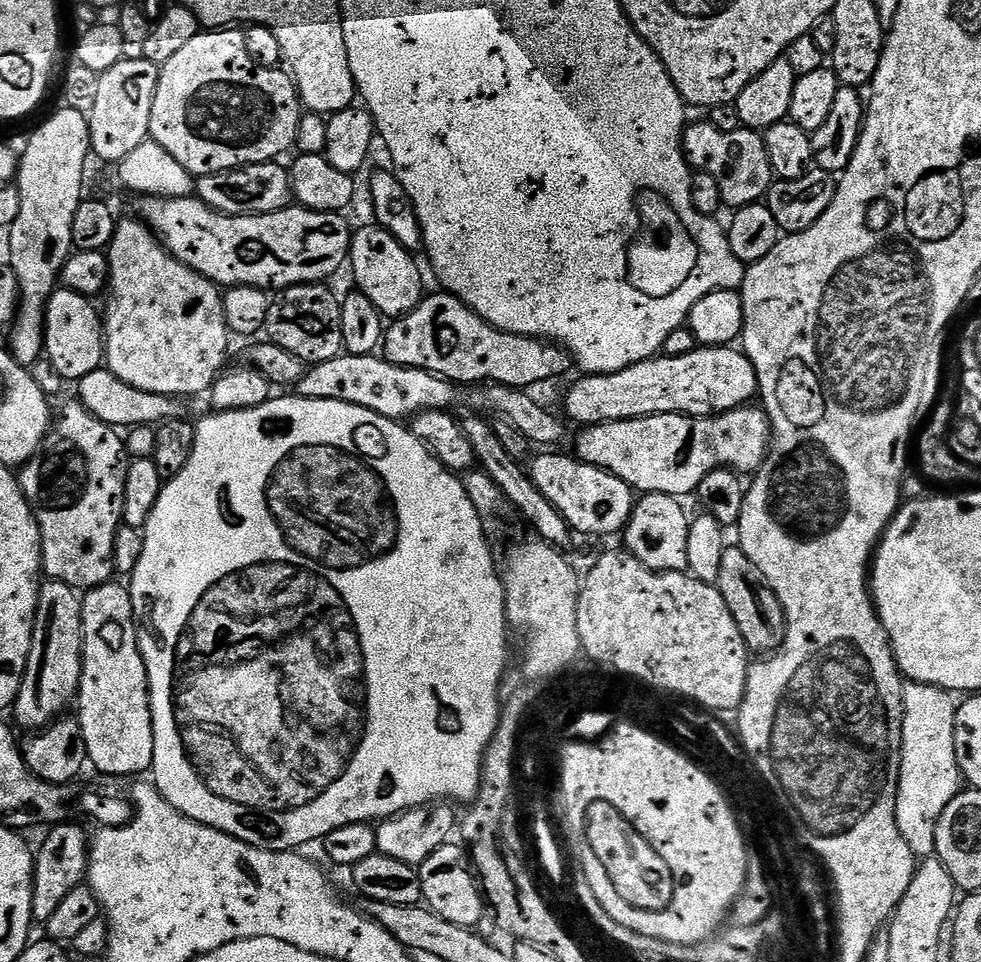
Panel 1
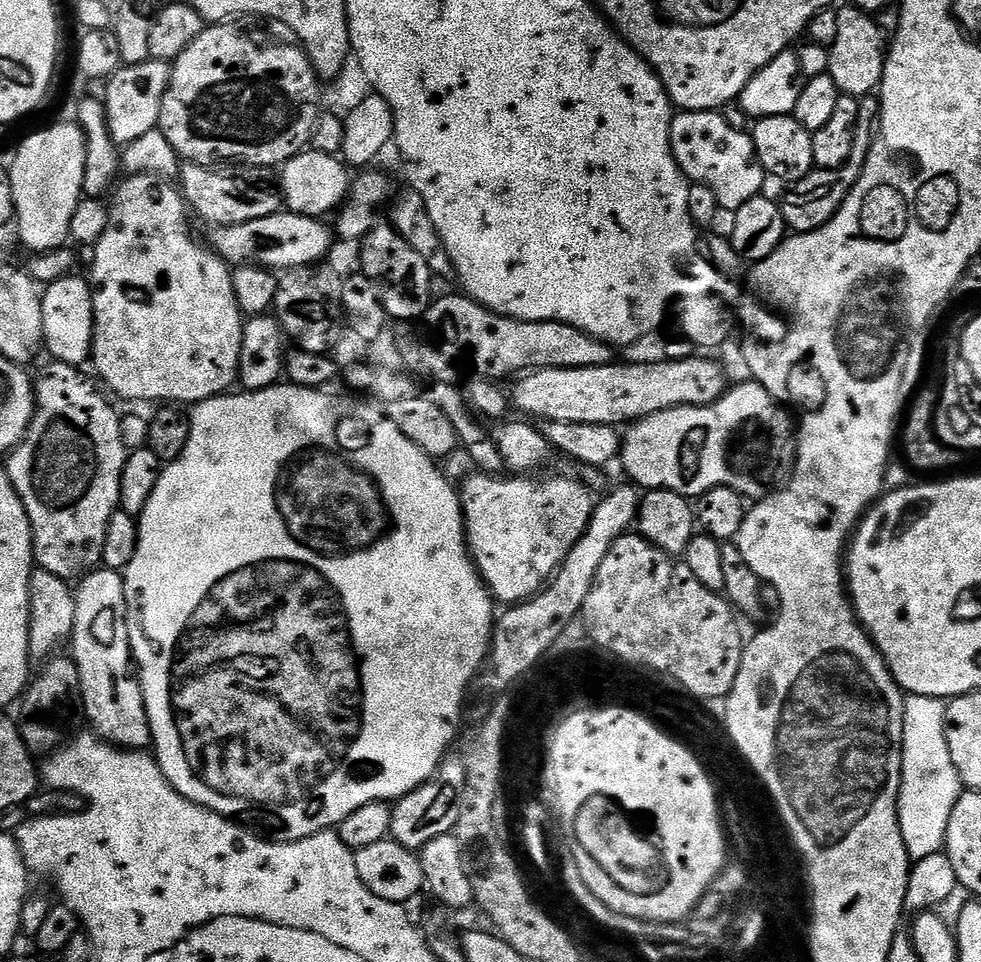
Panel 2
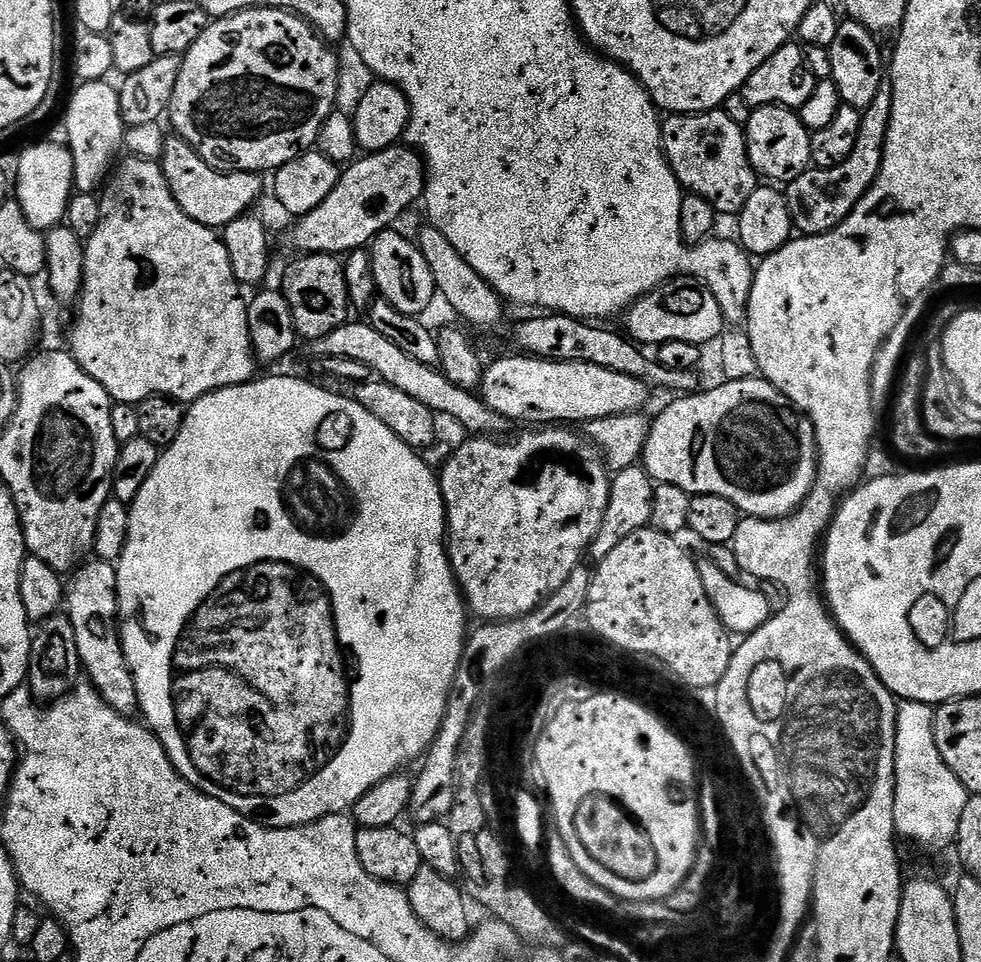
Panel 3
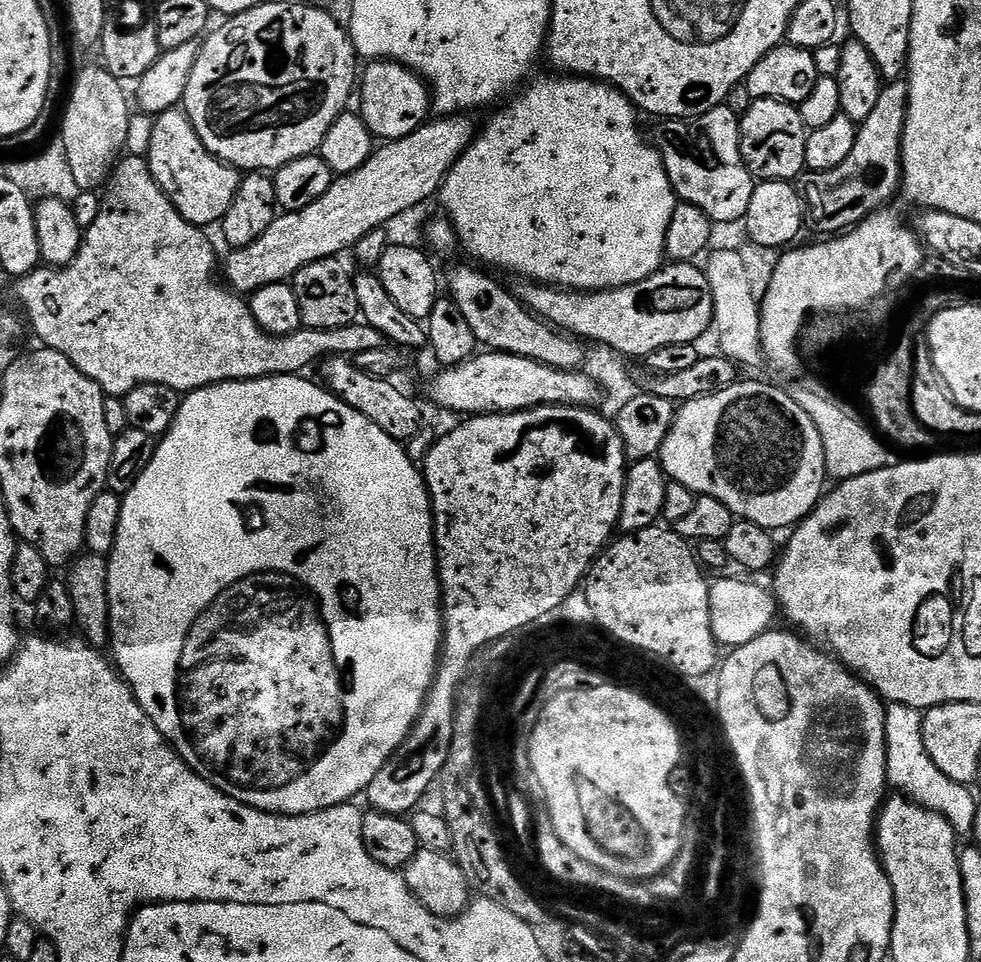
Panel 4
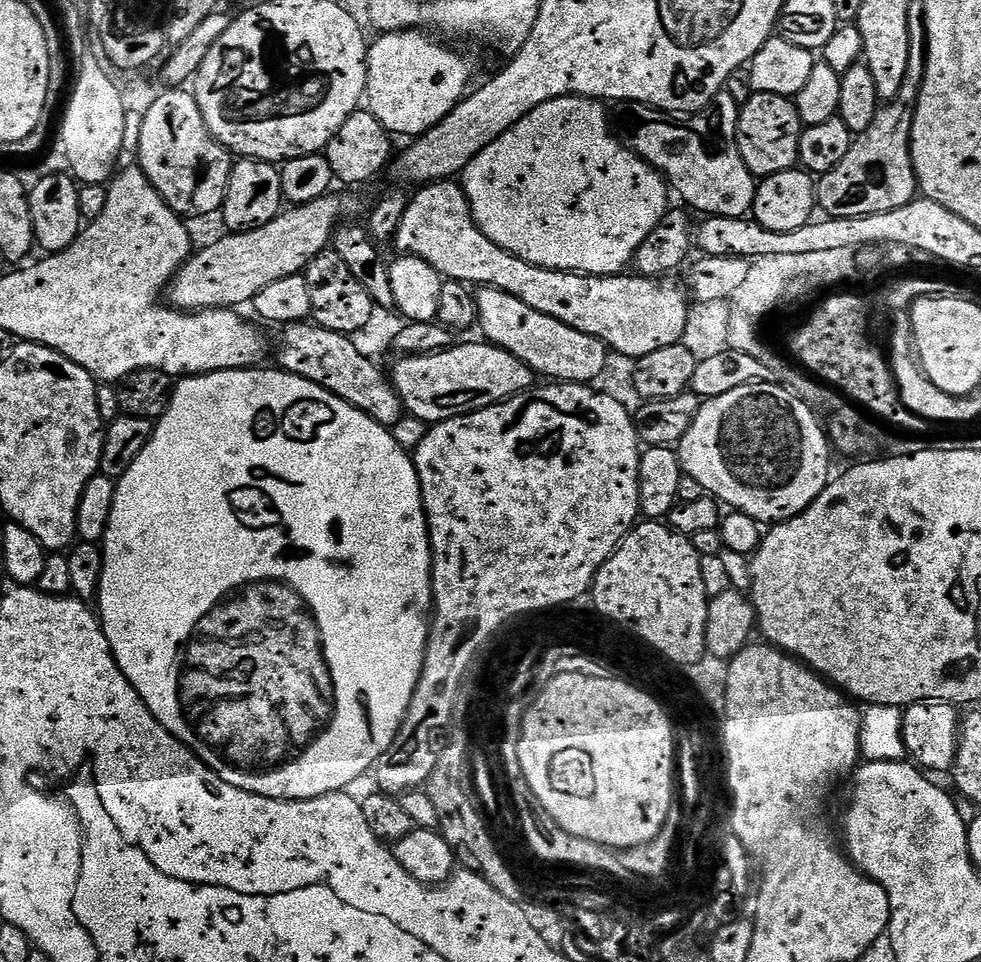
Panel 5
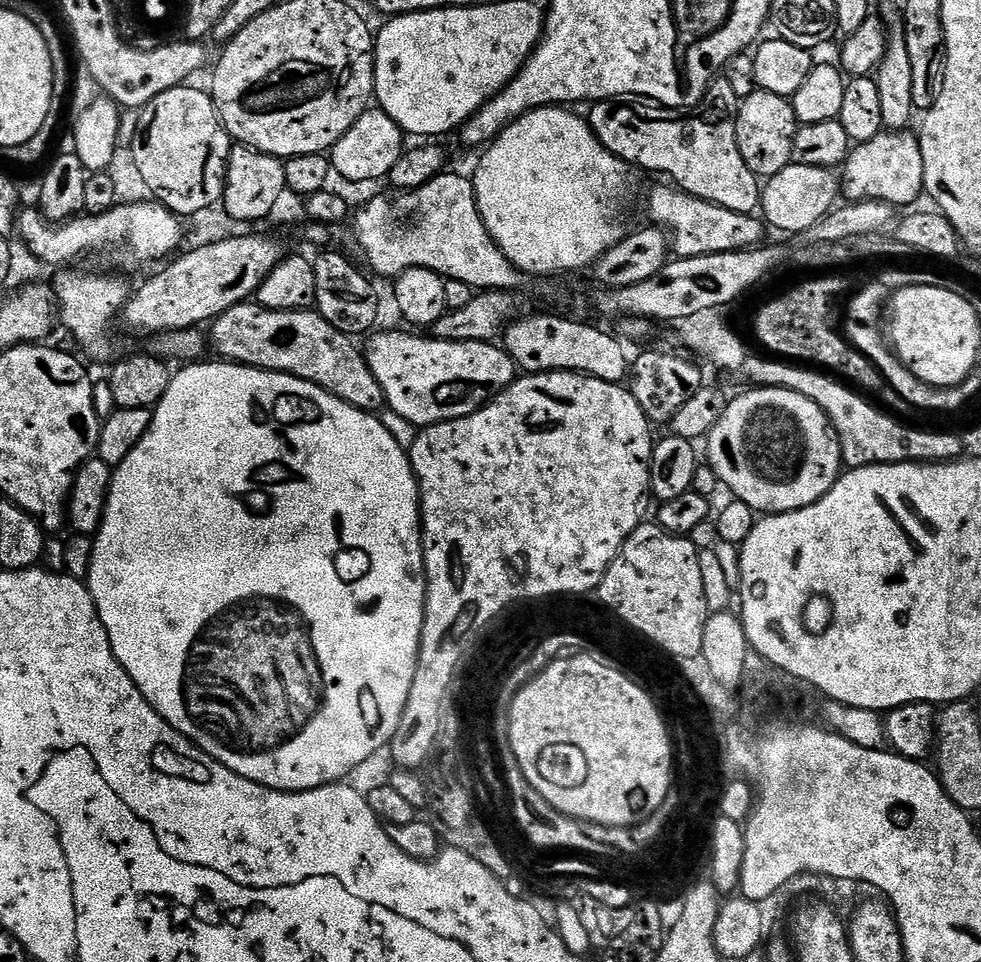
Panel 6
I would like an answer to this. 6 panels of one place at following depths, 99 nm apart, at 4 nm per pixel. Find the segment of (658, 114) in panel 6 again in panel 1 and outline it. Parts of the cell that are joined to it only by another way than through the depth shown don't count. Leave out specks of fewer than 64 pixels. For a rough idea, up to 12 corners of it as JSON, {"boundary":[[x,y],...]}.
{"boundary":[[751,128],[684,129],[684,157],[710,174],[729,209],[761,203],[774,183]]}

